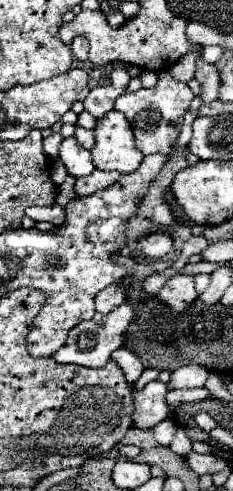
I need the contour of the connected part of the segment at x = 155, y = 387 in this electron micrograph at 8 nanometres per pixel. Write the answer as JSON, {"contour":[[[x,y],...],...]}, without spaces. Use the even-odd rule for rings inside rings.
{"contour":[[[150,382],[142,390],[134,390],[134,426],[140,430],[150,430],[162,422],[168,414],[166,406],[168,386],[164,382]]]}

